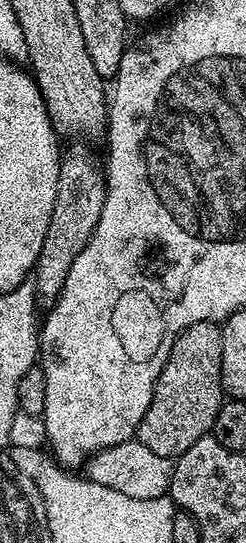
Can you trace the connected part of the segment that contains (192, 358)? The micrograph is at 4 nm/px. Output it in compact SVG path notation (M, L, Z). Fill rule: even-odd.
M217 321L197 322L184 332L178 334L178 339L172 344L172 352L168 352L168 360L160 372L160 376L154 385L152 404L140 420L137 441L144 444L144 448L152 448L156 456L164 456L171 460L178 455L188 452L196 440L207 437L213 431L216 412L222 406L224 395L222 381L220 380L220 352L222 351L222 327Z

